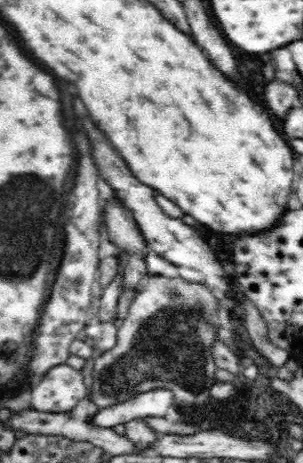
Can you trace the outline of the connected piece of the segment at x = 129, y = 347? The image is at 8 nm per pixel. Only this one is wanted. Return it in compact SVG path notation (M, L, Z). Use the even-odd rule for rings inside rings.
M152 274L152 278L148 278L140 291L136 293L134 301L128 314L119 323L119 332L117 337L116 347L108 349L104 352L99 359L96 360L93 368L93 384L92 384L92 396L93 403L96 404L98 409L107 408L108 406L116 405L144 392L150 392L150 390L158 390L163 388L169 390L172 393L174 400L174 407L182 413L200 413L201 410L210 410L215 404L210 396L210 388L216 384L216 371L218 367L215 363L215 355L212 354L213 344L218 341L218 336L214 334L214 328L208 328L208 324L204 324L204 316L208 316L208 308L216 308L216 300L208 300L208 304L178 304L178 282L184 282L182 278L170 278L170 276L162 276L162 274Z

